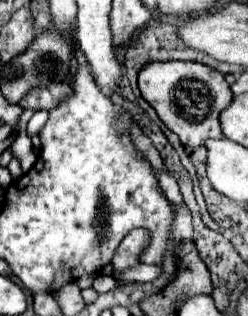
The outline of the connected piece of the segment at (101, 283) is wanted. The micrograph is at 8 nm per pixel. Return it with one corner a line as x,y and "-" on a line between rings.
100,274
93,283
93,288
98,292
98,293
105,293
107,291
110,291
114,289
116,286
116,281
112,276
107,276

